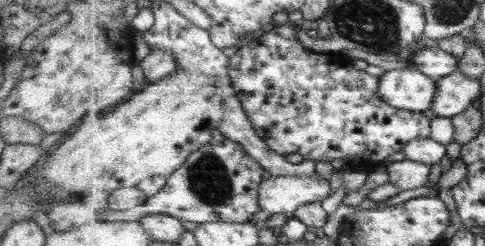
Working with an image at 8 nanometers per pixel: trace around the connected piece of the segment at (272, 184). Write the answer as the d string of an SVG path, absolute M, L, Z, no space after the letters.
M315 175L274 176L260 187L259 203L271 214L295 213L308 203L326 200L332 194L332 184L327 178Z

